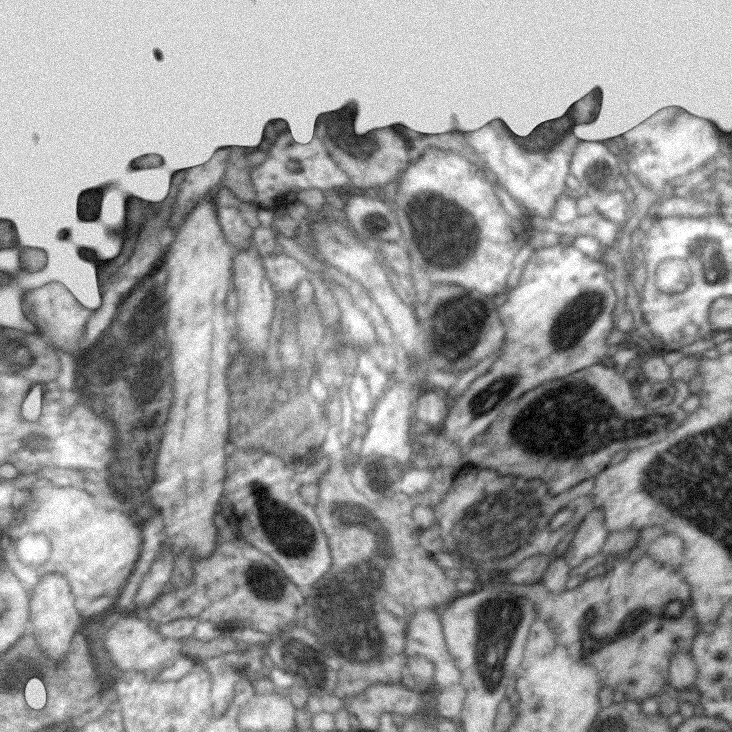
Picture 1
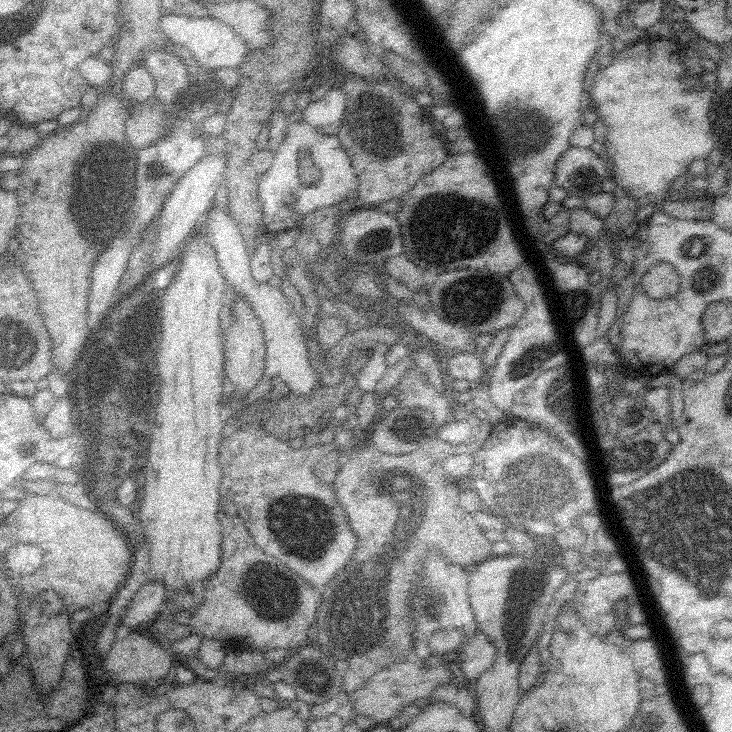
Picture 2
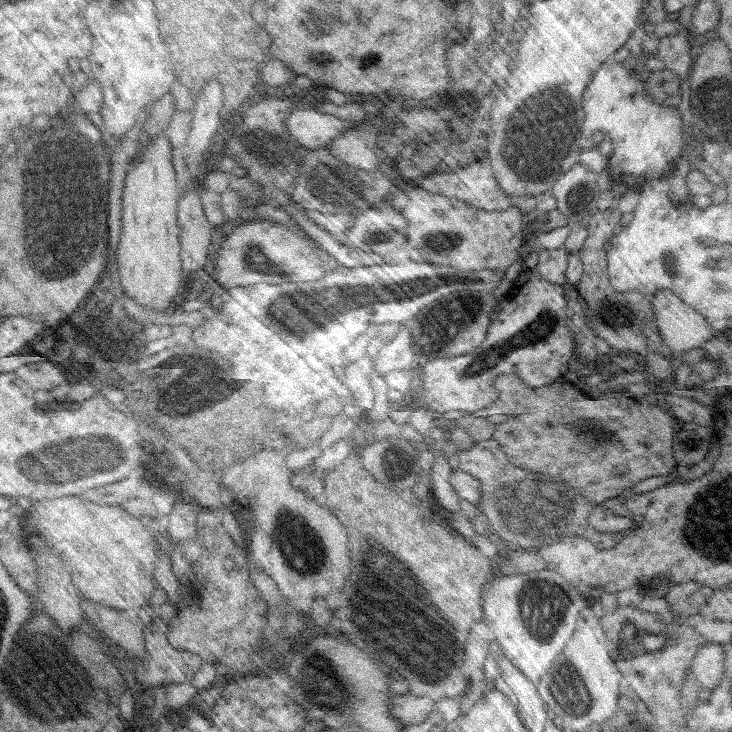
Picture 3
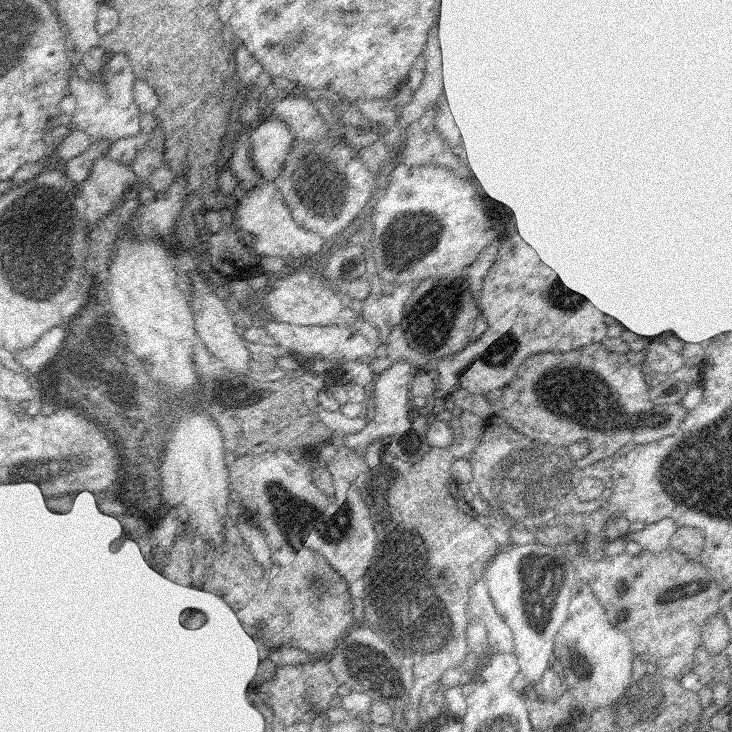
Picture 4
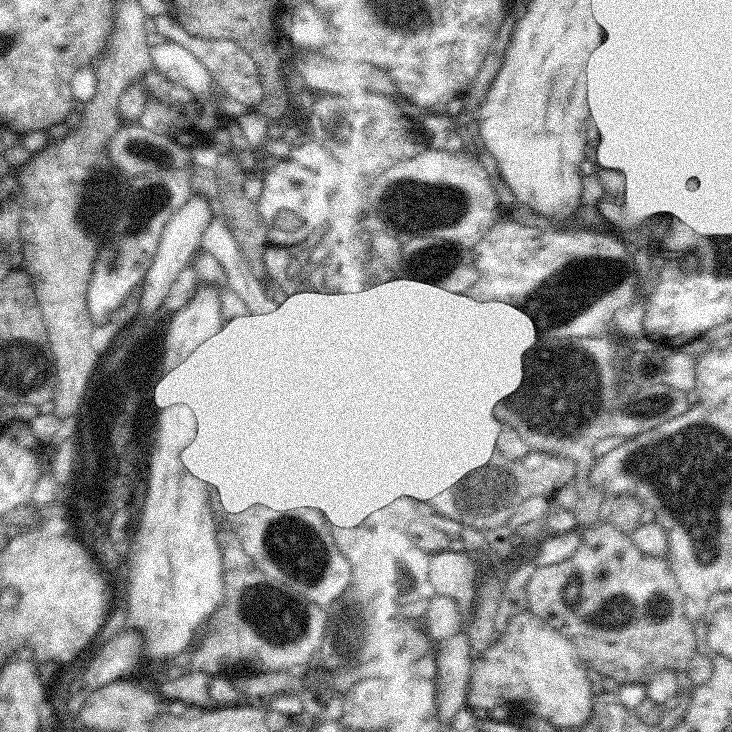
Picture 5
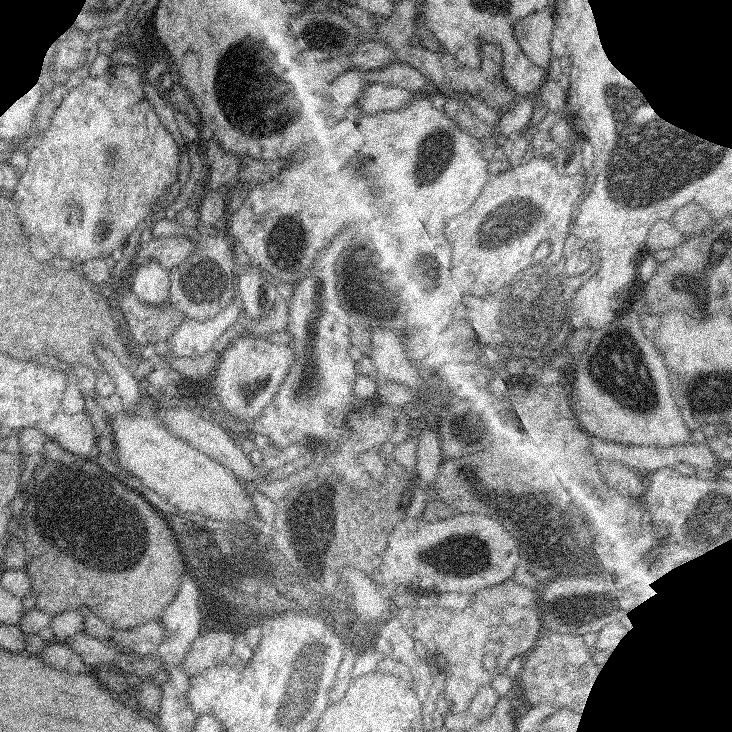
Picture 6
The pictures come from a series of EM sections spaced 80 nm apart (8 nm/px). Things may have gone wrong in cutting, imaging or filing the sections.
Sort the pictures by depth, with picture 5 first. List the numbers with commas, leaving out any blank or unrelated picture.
5, 2, 1, 4, 6, 3

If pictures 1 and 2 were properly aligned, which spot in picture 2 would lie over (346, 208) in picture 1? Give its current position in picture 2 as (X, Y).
(352, 228)

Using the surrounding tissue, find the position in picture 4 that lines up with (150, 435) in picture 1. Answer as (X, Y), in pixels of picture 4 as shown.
(139, 446)

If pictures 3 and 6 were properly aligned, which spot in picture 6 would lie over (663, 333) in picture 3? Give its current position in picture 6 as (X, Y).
(530, 61)

